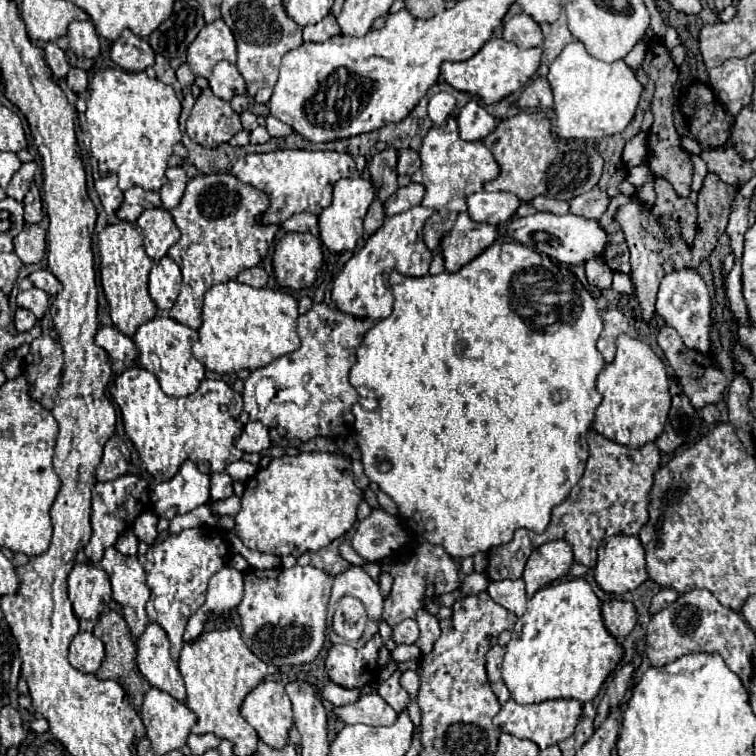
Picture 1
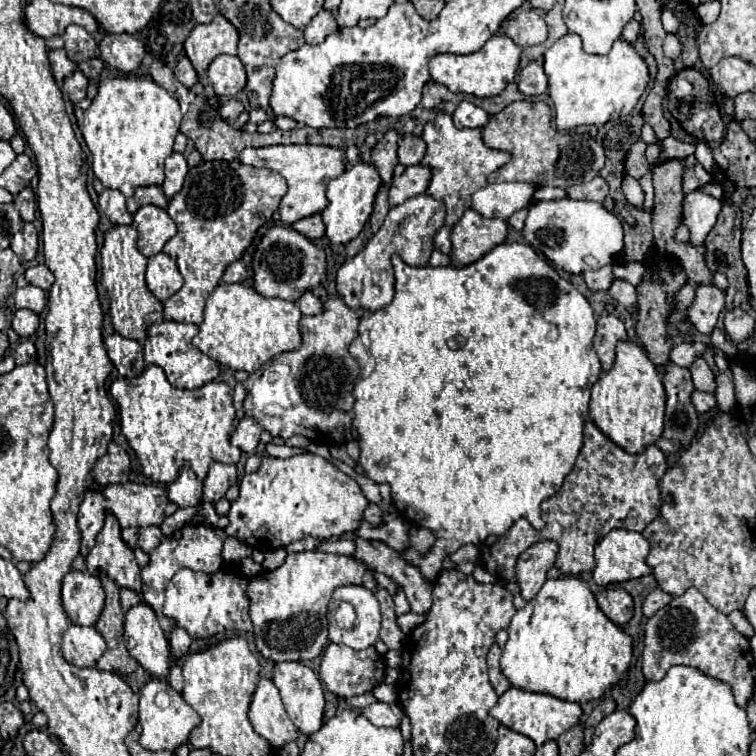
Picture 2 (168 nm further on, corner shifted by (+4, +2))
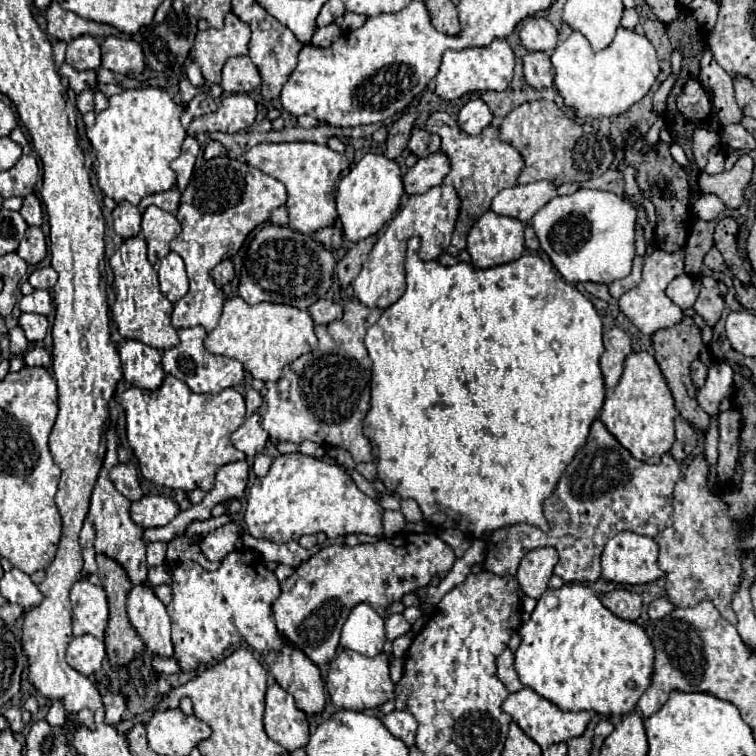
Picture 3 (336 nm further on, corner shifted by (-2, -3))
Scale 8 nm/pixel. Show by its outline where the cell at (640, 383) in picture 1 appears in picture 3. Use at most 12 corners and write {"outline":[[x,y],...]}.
{"outline":[[631,353],[601,421],[639,461],[675,441],[673,395],[651,353]]}

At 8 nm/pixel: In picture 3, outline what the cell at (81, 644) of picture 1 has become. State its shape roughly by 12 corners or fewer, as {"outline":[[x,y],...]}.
{"outline":[[73,637],[67,663],[87,677],[101,669],[103,641]]}

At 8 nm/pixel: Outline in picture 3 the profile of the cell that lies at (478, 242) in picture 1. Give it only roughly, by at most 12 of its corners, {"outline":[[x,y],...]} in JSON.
{"outline":[[485,211],[471,227],[475,267],[511,263],[525,253],[525,223]]}

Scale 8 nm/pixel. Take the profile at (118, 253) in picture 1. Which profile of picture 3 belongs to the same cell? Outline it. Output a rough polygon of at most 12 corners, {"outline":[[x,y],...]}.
{"outline":[[141,235],[111,257],[121,337],[179,343]]}

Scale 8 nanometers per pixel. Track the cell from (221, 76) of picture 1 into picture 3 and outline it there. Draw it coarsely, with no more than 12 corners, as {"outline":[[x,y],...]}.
{"outline":[[231,57],[223,67],[225,93],[249,93],[261,85],[255,63]]}

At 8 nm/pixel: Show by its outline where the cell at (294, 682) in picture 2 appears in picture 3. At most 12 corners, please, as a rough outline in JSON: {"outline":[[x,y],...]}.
{"outline":[[253,549],[173,569],[183,673],[249,645],[309,715],[317,665],[271,615],[281,585]]}

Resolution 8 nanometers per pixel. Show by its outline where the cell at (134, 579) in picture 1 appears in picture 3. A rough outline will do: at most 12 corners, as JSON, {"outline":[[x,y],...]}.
{"outline":[[115,425],[87,519],[95,551],[145,583],[147,543],[129,515],[131,501],[109,479],[117,465]]}

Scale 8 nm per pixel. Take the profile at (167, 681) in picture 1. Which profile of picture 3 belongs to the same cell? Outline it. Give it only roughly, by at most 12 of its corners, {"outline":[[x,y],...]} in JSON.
{"outline":[[149,583],[127,593],[127,615],[159,657],[173,655],[171,621]]}

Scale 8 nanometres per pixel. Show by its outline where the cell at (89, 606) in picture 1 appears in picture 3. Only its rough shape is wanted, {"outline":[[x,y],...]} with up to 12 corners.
{"outline":[[81,579],[71,589],[73,635],[103,639],[107,595]]}

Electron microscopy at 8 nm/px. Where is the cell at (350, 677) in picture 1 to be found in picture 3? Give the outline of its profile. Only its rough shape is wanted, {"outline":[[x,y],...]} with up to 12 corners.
{"outline":[[339,649],[327,691],[337,707],[369,711],[395,699],[385,653]]}

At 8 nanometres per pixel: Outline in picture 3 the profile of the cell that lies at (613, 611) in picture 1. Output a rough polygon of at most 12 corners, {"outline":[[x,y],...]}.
{"outline":[[613,589],[601,603],[621,619],[635,621],[641,597]]}

